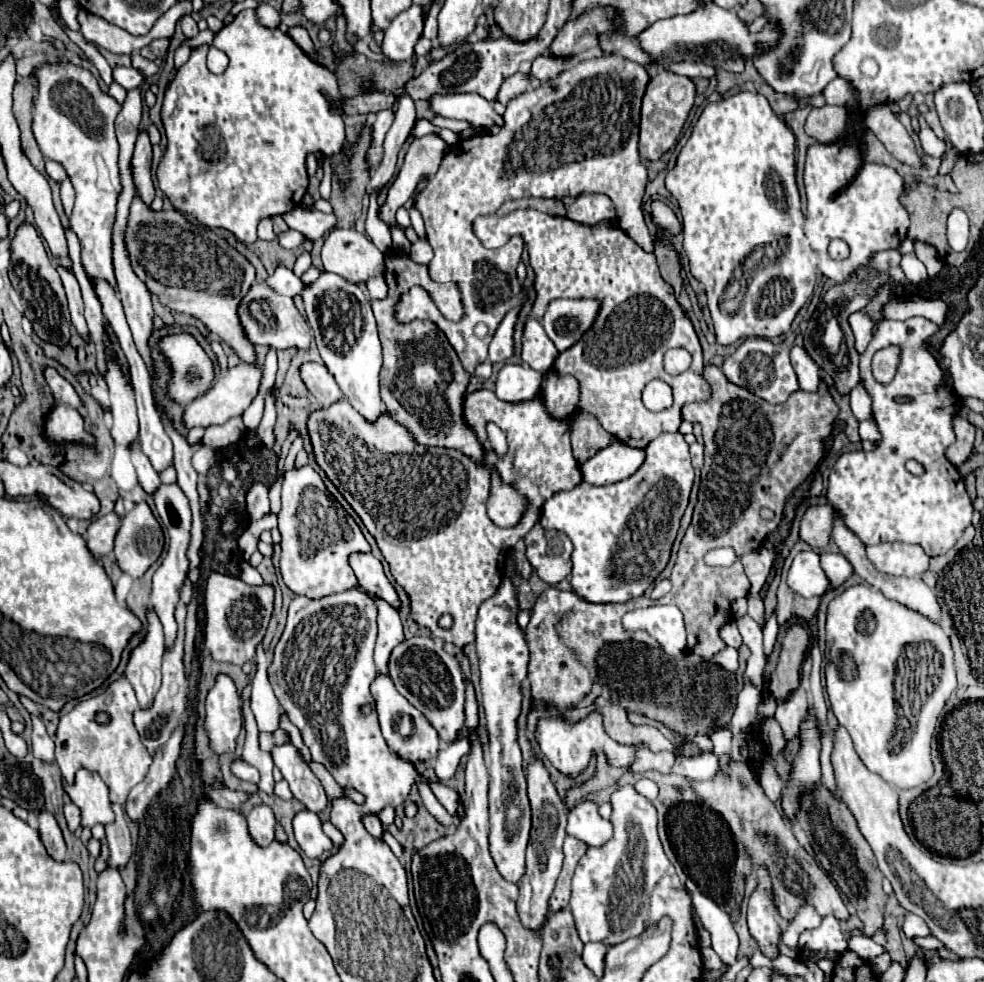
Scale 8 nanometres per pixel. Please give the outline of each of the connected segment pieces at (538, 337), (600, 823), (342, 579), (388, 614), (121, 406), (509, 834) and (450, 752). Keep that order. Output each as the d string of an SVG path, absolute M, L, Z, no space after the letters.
M535 318L525 320L523 338L521 338L521 358L525 364L529 364L537 372L547 372L553 366L553 360L557 356L555 344L545 334L543 326Z
M583 800L567 812L567 834L587 846L601 848L601 844L613 836L613 824L599 814L599 806L595 802Z
M293 468L285 472L281 490L281 560L279 570L287 588L297 596L309 596L311 600L325 598L357 586L357 576L347 562L347 554L355 550L369 552L369 544L361 534L355 520L343 510L343 506L329 494L321 476L311 468Z
M375 596L373 602L377 604L377 612L379 612L379 616L377 616L379 634L377 634L377 644L375 644L375 664L385 674L391 650L399 642L403 642L403 626L401 626L397 610L391 604L387 604L379 596Z
M103 332L103 346L105 346L105 382L109 386L109 400L111 400L111 436L117 446L129 448L139 438L139 424L137 424L137 410L135 410L135 396L133 384L121 362L117 360L117 352L113 348L111 336Z
M509 576L503 578L497 594L481 604L477 614L477 654L481 668L481 692L489 730L489 852L501 876L513 884L525 874L525 848L531 830L531 808L525 792L521 750L517 746L515 720L521 710L521 680L527 676L529 650L523 632L517 628L517 600Z
M461 736L453 744L443 746L441 752L439 752L439 756L437 756L437 762L435 762L437 778L439 780L449 780L455 774L459 760L465 754L469 754L469 750L471 750L471 742L469 742L467 736Z

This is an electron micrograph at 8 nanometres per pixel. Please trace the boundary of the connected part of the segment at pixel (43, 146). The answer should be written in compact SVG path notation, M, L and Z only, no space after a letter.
M71 62L43 64L33 70L37 80L33 100L33 136L47 160L63 164L75 188L75 208L71 228L81 242L81 260L89 276L97 276L115 286L111 264L111 226L115 220L115 202L121 192L117 168L115 116L121 110L109 94L99 90L95 76L83 66Z

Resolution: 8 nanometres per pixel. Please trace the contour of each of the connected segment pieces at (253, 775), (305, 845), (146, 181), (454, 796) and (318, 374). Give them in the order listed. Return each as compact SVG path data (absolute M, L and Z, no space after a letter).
M235 758L235 760L231 762L231 772L233 772L239 780L247 780L247 782L253 782L253 784L259 782L259 772L257 772L257 768L251 766L251 764L247 764L243 758Z
M301 810L299 814L295 814L293 830L295 830L295 840L309 858L319 858L325 850L333 848L333 842L321 830L321 820L315 812Z
M141 132L137 138L131 166L133 166L133 184L137 196L141 196L143 204L151 204L155 196L155 188L151 180L151 142L147 132Z
M429 782L435 798L441 802L441 806L451 814L451 816L461 816L463 814L463 806L459 802L459 794L451 788L447 788L441 782Z
M305 362L299 368L301 380L307 386L307 390L317 398L321 406L329 406L331 402L341 398L341 390L335 382L335 378L327 372L323 364L317 362Z

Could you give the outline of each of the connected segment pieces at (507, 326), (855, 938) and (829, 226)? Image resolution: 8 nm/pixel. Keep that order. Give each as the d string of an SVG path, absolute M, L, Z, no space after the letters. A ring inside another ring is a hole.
M517 310L507 312L507 316L501 320L499 328L493 334L493 340L489 344L489 360L491 362L503 362L507 358L511 358L513 354L513 324L515 324L515 316Z
M858 932L858 935L851 935L848 941L848 949L855 952L858 956L872 962L877 956L881 955L886 949L875 943L871 938Z
M843 140L835 144L813 144L807 150L805 162L805 188L807 188L807 222L805 222L805 236L809 236L813 250L819 254L819 270L831 278L833 282L845 282L857 268L869 264L873 252L880 250L897 249L901 242L907 238L909 216L907 210L901 206L899 196L903 192L903 178L887 166L879 164L863 164L861 168L861 154L855 146L845 144ZM833 238L841 238L849 246L847 260L831 260L827 256L827 246Z

